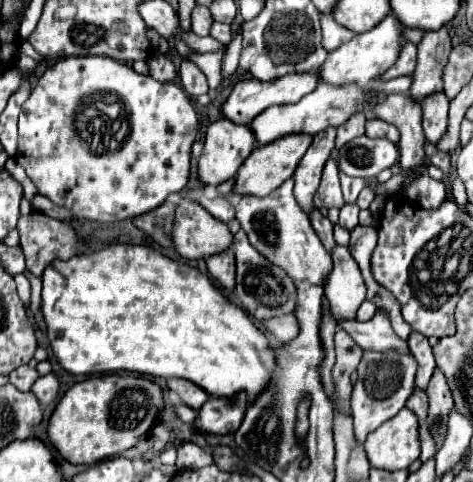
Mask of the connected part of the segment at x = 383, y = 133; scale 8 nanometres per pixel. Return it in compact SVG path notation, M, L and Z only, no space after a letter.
M369 119L369 121L367 121L367 131L365 131L365 135L369 135L369 137L385 137L385 139L389 139L391 143L397 143L397 141L399 141L397 129L395 129L393 125L381 121L381 119Z

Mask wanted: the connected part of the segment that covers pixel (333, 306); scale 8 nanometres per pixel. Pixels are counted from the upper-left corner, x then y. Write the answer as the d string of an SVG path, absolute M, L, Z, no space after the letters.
M335 247L331 251L333 273L325 285L325 297L329 299L331 317L341 325L343 321L355 321L357 309L365 301L365 283L357 261L347 247Z

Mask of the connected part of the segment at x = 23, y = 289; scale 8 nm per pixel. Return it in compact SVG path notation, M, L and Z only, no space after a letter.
M19 273L19 275L15 275L15 283L17 283L17 291L19 291L21 301L27 305L27 301L29 301L29 293L31 293L31 287L29 287L27 277L25 277L23 273Z

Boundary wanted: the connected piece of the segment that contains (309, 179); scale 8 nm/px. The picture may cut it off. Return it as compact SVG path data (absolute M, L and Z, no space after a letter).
M335 129L321 131L313 137L311 147L303 155L303 159L297 165L297 171L293 175L295 179L295 199L301 205L301 209L309 215L315 209L315 193L321 183L321 173L331 157L331 151L335 149Z

